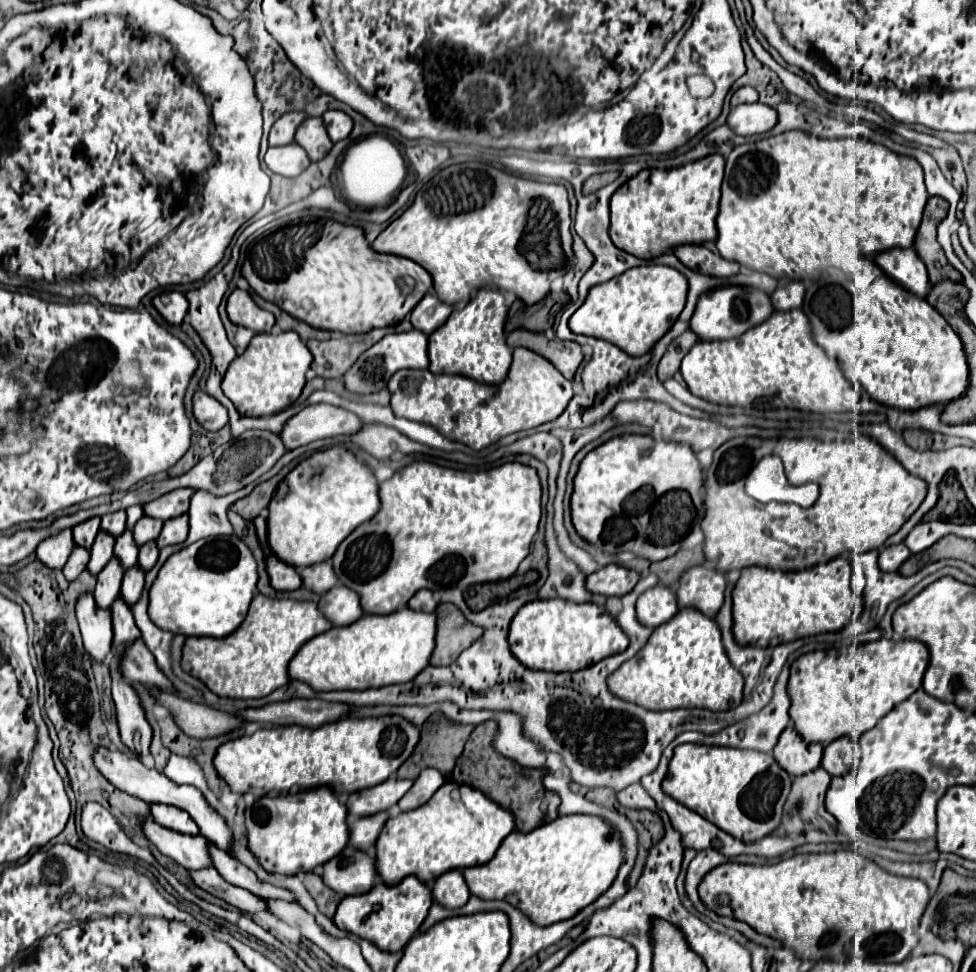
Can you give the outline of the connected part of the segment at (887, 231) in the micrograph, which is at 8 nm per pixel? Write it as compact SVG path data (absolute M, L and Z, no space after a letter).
M789 130L777 136L769 136L751 144L743 144L733 148L733 152L727 156L725 164L725 180L723 180L723 194L721 194L721 206L719 206L719 216L717 216L717 250L721 256L727 260L737 260L739 264L751 268L751 270L761 270L765 274L771 274L773 278L779 280L815 280L821 276L823 270L835 268L841 264L841 252L855 252L861 256L873 256L879 252L885 252L889 248L909 248L913 244L915 232L921 222L923 208L927 204L927 190L923 182L923 168L913 160L911 156L901 156L891 152L889 148L881 144L873 144L865 138L839 138L839 140L829 140L829 138L817 138L811 136L805 130Z

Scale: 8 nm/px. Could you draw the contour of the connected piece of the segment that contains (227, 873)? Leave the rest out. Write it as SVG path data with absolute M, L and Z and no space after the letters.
M209 848L209 852L213 852L213 862L215 862L215 870L221 872L221 876L233 884L233 886L239 886L239 888L245 888L249 890L251 894L255 896L261 896L265 900L285 900L285 902L297 902L295 900L295 894L285 890L285 888L279 888L279 886L273 886L273 884L267 884L267 882L261 882L255 872L251 872L249 868L245 868L239 860L231 858L227 852L221 852L219 848Z

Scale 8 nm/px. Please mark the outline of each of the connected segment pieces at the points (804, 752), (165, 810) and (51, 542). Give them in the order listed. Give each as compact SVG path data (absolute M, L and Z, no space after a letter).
M789 726L779 738L773 750L773 756L781 764L781 768L785 768L793 776L799 776L799 774L807 774L813 768L821 766L823 744L807 744L795 732L795 728Z
M151 804L151 808L153 808L153 820L157 824L181 834L199 834L199 826L191 820L191 816L185 810L165 804Z
M71 530L61 532L59 536L53 536L49 540L45 540L39 548L37 548L37 558L51 570L63 570L63 566L67 564L71 552L75 548L73 542L73 534Z

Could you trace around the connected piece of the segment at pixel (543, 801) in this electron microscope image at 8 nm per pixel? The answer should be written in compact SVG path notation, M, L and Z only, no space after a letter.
M487 720L475 726L473 734L469 736L465 750L461 754L461 780L463 784L469 784L481 792L485 792L485 796L489 796L491 800L495 800L497 804L511 808L511 812L517 816L517 830L521 832L529 832L535 830L537 826L545 824L545 816L547 820L555 820L559 816L559 796L557 794L543 794L545 786L543 786L543 778L545 768L525 768L521 764L517 764L515 760L501 756L495 748L493 748L493 740L497 736L497 722Z

